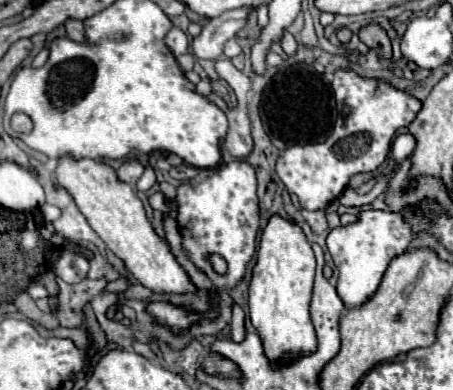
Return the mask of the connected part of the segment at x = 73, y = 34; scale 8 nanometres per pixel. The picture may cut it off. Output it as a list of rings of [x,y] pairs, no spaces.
[[[68,19],[68,21],[66,21],[66,31],[68,31],[68,37],[70,37],[72,41],[78,41],[78,43],[86,41],[82,21],[78,21],[78,19]]]

